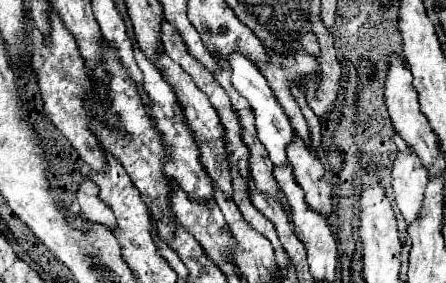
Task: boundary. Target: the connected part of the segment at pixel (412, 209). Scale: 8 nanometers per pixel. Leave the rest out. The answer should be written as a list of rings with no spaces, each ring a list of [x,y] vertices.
[[[399,151],[391,171],[391,187],[395,203],[407,223],[413,223],[413,219],[417,219],[421,211],[427,181],[429,173],[417,159],[415,151]]]

